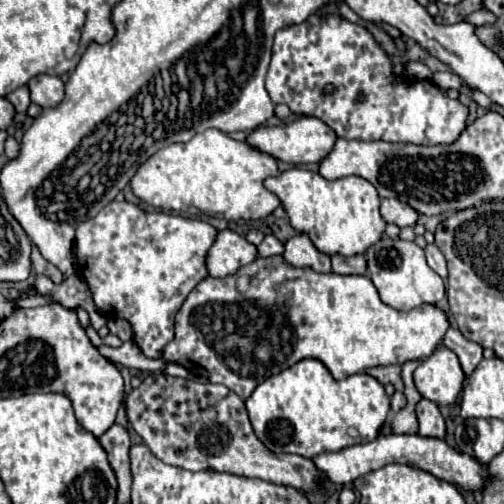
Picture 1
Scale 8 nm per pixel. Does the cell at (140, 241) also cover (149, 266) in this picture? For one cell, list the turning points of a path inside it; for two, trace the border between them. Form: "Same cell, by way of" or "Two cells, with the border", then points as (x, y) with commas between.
Same cell, by way of (149, 249)

